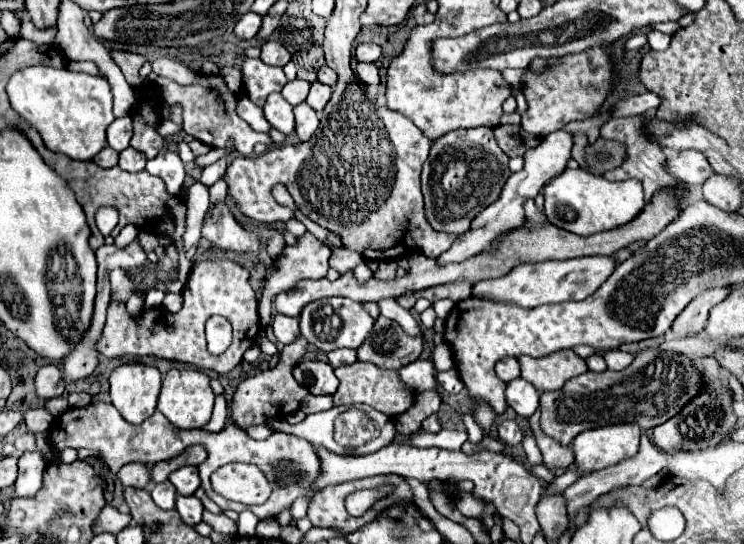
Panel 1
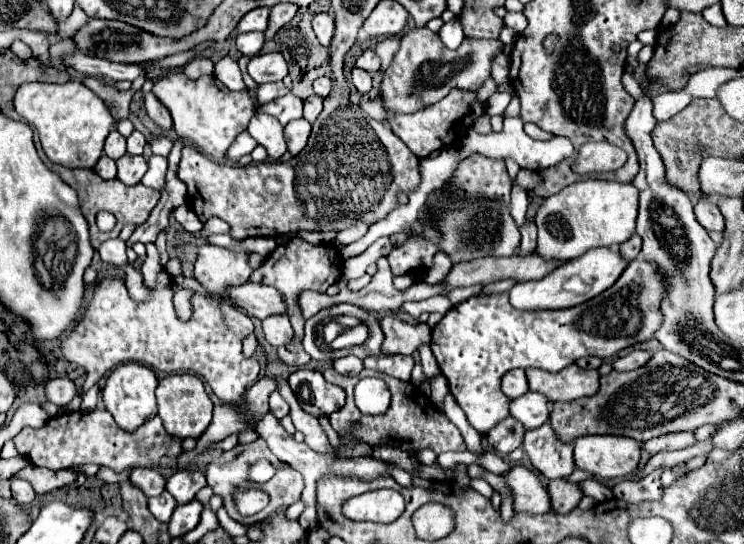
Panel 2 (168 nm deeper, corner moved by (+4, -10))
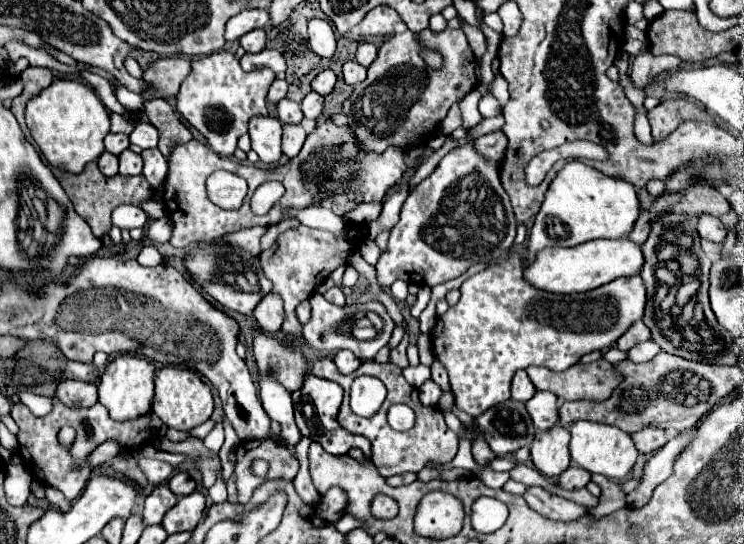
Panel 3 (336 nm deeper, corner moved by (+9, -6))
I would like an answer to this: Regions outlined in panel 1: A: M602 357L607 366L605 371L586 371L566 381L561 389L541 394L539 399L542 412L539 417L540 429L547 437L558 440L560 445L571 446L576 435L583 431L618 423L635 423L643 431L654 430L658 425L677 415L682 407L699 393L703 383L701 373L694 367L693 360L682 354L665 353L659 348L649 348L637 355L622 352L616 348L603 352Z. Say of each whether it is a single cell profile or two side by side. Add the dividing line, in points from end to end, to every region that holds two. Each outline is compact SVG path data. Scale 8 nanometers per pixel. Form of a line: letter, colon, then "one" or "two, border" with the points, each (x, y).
A: two, border (635, 355), (621, 370), (607, 369)

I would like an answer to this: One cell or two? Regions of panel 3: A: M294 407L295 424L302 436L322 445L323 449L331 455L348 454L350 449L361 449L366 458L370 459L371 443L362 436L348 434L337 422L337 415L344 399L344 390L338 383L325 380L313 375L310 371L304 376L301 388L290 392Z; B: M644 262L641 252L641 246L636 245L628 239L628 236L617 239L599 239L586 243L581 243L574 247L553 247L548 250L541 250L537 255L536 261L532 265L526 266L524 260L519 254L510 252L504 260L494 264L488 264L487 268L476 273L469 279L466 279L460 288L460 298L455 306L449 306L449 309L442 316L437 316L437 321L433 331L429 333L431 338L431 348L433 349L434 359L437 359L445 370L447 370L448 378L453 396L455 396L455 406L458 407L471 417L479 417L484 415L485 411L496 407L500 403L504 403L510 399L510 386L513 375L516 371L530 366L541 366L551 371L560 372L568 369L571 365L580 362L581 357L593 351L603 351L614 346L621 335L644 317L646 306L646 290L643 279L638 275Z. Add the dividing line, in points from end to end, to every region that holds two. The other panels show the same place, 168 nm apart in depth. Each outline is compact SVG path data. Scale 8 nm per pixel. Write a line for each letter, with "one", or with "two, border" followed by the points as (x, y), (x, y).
A: one
B: two, border (525, 265), (521, 277), (529, 285), (557, 294), (584, 292), (619, 276), (637, 275)

